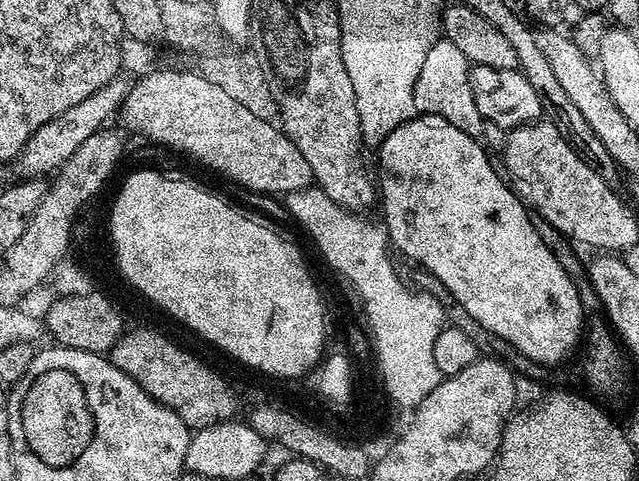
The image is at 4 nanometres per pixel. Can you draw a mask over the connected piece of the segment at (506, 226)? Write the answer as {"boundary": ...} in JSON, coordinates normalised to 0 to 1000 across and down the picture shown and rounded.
{"boundary":[[[651,241],[634,258],[628,258],[615,274],[609,274],[606,285],[592,297],[590,403],[596,414],[596,428],[599,420],[596,462],[604,476],[610,509],[620,522],[624,518],[634,534],[651,536],[689,586],[685,593],[692,601],[701,603],[718,626],[721,640],[728,640],[728,649],[734,649],[734,657],[740,657],[740,665],[746,665],[746,674],[753,674],[753,682],[759,682],[767,694],[784,707],[790,707],[811,736],[822,738],[833,757],[844,759],[845,753],[850,761],[869,761],[873,753],[884,751],[898,732],[900,717],[905,715],[911,694],[914,701],[915,638],[912,622],[906,617],[897,582],[890,582],[884,557],[878,557],[872,532],[865,532],[865,524],[853,507],[853,499],[847,499],[847,491],[840,491],[840,474],[834,474],[831,455],[833,439],[826,435],[818,414],[800,387],[798,395],[787,380],[786,366],[775,356],[775,345],[768,339],[767,324],[756,314],[753,297],[750,287],[736,287],[732,279],[721,274],[721,266],[704,262],[696,247],[673,241]]]}

